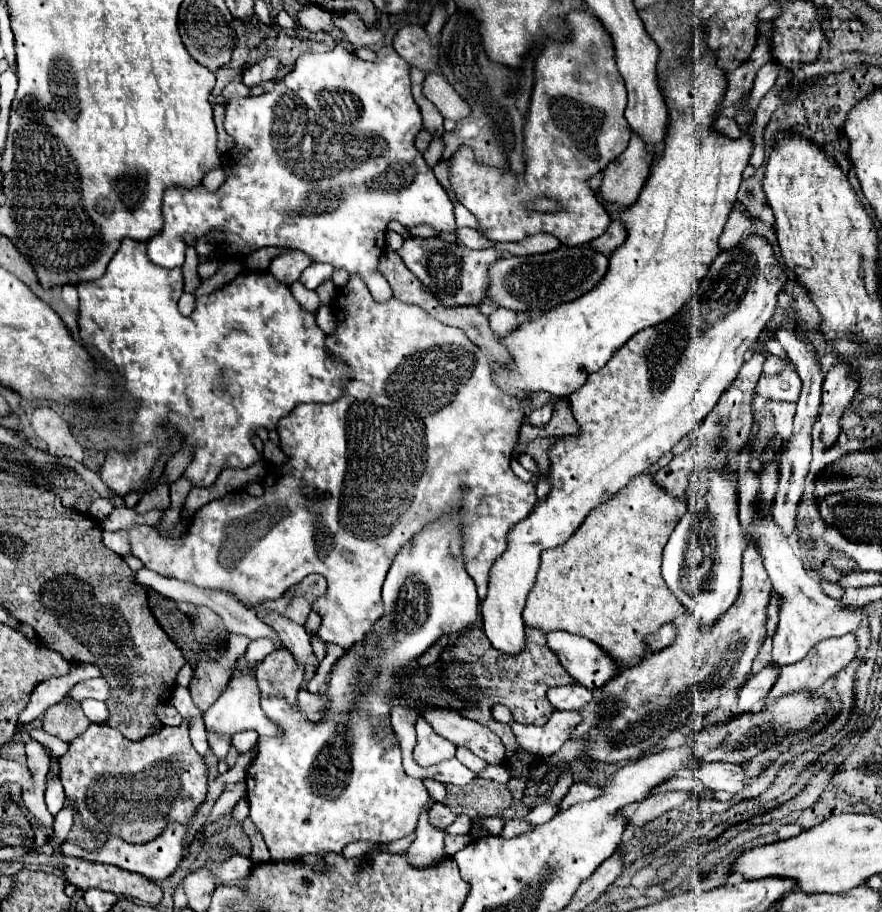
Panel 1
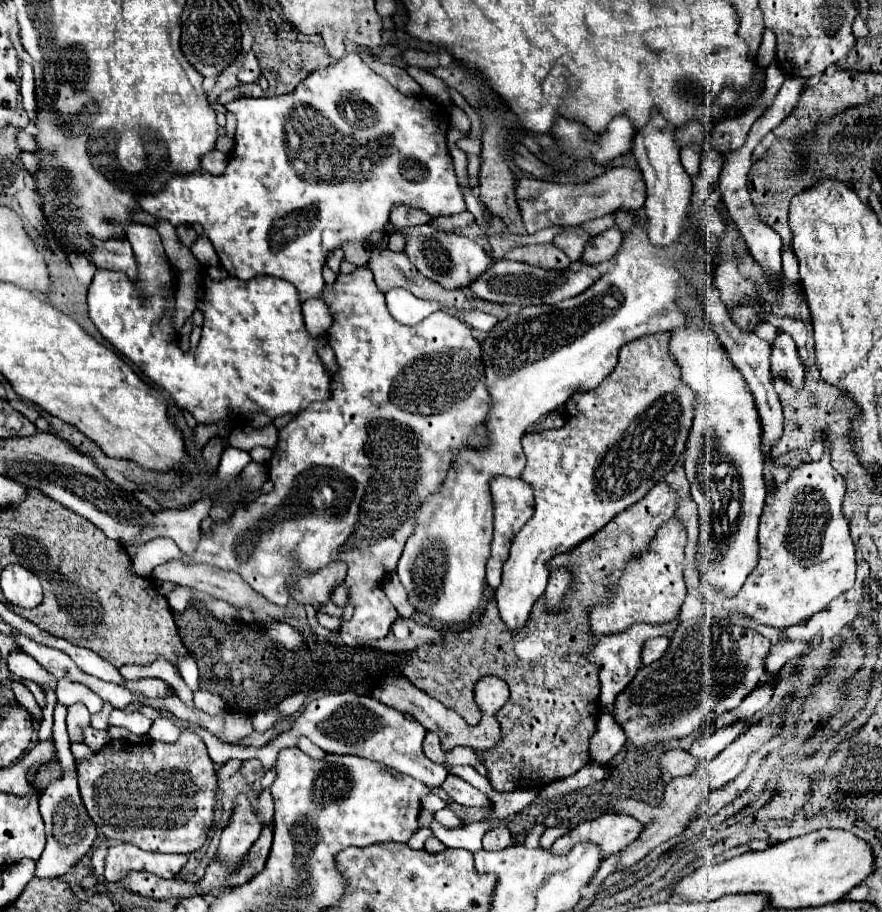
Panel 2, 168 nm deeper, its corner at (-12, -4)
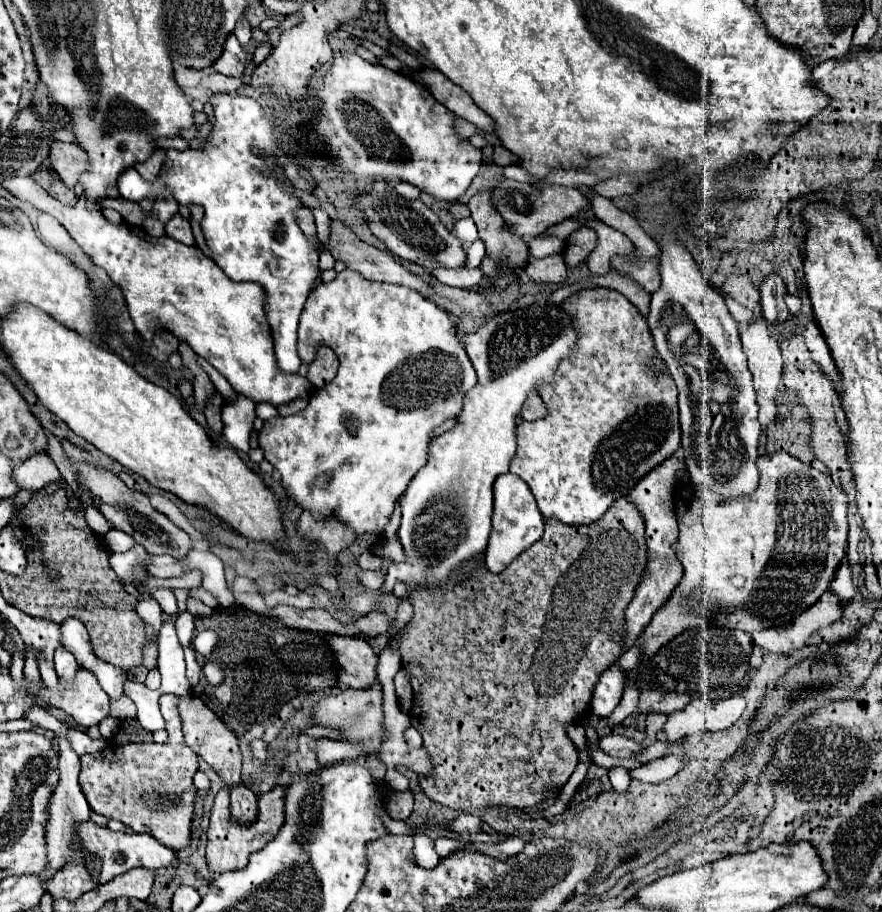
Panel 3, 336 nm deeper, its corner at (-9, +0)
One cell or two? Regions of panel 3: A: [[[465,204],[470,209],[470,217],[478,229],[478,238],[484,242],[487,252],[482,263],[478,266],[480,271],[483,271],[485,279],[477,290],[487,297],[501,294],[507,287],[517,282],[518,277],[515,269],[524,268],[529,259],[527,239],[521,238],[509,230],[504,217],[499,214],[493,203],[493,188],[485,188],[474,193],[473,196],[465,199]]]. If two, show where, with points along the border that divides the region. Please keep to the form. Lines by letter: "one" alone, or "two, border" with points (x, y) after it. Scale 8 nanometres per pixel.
A: one

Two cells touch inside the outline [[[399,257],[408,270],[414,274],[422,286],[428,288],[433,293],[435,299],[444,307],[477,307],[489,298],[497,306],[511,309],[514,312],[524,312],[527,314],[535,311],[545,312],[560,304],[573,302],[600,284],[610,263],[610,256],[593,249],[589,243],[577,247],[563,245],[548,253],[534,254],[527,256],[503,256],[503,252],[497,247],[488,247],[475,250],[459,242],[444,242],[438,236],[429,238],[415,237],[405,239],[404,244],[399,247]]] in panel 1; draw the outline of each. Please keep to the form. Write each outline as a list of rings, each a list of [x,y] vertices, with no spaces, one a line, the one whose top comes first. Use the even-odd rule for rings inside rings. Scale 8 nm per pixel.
[[[438,236],[405,239],[398,254],[408,270],[444,307],[477,307],[487,299],[490,266],[503,256],[497,247],[475,250],[459,242],[444,242]]]
[[[589,243],[577,247],[561,244],[556,250],[542,254],[502,256],[490,266],[488,298],[514,312],[545,312],[594,289],[606,276],[609,263],[610,256],[596,251]]]

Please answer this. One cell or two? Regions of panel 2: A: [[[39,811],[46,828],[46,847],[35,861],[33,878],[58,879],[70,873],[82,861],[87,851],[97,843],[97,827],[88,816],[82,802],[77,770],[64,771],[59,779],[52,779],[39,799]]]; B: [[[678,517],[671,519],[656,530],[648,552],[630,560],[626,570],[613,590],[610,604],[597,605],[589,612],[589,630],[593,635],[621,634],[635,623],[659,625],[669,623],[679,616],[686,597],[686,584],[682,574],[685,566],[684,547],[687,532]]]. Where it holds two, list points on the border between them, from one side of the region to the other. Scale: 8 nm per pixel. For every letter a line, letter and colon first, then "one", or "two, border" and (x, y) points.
A: one
B: one

